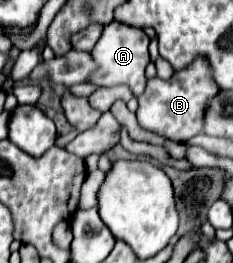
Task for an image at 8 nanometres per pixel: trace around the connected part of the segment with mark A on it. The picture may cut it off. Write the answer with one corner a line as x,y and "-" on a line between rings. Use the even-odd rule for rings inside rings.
111,21
105,25
101,39
93,47
93,57
99,63
99,69
89,77
91,83
101,87
113,87
113,85
129,85
137,97
137,93
143,93
145,85
145,67
149,63
149,37
143,33
143,29
135,29
117,21

